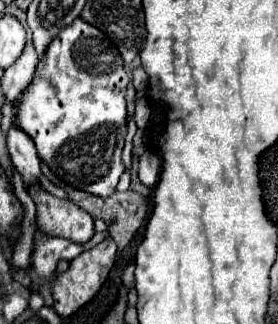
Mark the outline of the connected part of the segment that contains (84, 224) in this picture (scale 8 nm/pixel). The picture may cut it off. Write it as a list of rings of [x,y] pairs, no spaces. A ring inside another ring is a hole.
[[[38,180],[30,184],[28,192],[36,202],[36,222],[40,230],[52,236],[70,238],[74,242],[88,242],[92,238],[94,224],[86,210],[78,208],[70,200],[52,196],[40,186]]]

